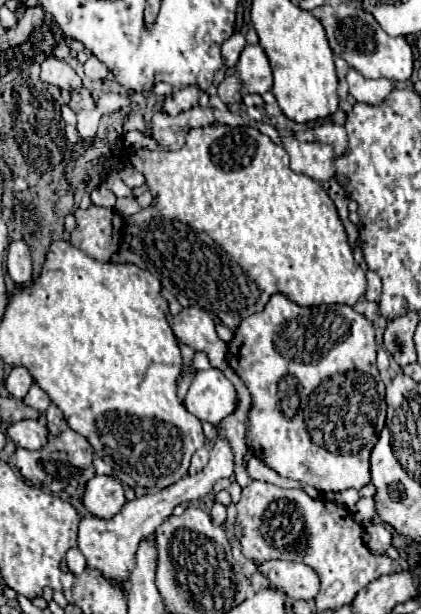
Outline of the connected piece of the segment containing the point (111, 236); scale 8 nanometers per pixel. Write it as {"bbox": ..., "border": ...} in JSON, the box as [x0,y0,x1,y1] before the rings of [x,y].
{"bbox":[71,206,123,262],"border":[[[91,206],[77,210],[77,228],[71,232],[71,244],[83,250],[87,256],[99,262],[111,262],[111,256],[119,250],[123,218],[115,210]]]}

